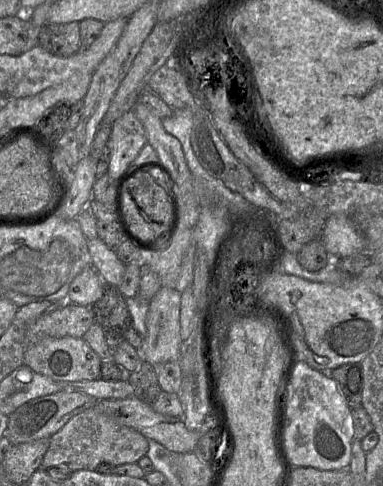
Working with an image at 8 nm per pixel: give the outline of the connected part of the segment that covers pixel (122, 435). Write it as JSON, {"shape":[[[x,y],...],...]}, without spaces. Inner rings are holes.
{"shape":[[[89,407],[74,415],[58,432],[49,438],[49,447],[41,467],[45,470],[95,470],[100,464],[119,466],[137,463],[147,454],[149,440],[133,428],[119,424],[98,409]]]}

